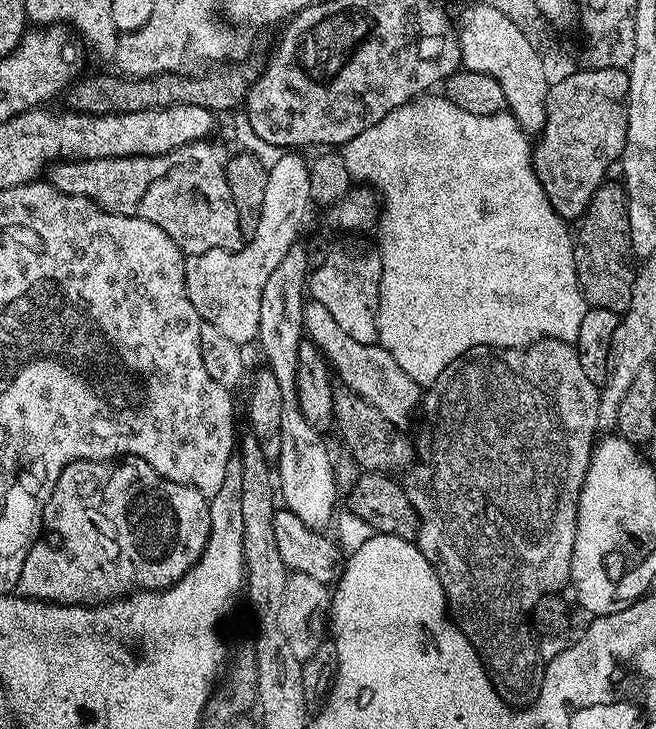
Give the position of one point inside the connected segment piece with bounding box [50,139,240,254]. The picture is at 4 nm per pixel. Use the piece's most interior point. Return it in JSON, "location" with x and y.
{"location":[184,192]}

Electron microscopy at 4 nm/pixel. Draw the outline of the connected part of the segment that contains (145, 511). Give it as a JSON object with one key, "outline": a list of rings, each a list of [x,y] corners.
{"outline":[[[137,456],[117,459],[115,462],[107,460],[79,460],[62,470],[54,490],[50,494],[50,502],[44,507],[44,526],[32,549],[26,554],[26,562],[22,562],[22,578],[18,578],[16,592],[30,600],[45,600],[48,604],[107,604],[109,600],[119,600],[133,590],[159,590],[170,588],[180,581],[181,576],[192,565],[200,560],[204,548],[208,545],[210,534],[210,514],[208,500],[196,488],[189,484],[179,484],[159,476],[153,468]]]}

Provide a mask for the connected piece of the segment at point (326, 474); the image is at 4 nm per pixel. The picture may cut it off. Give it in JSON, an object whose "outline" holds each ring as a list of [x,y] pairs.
{"outline":[[[296,243],[286,258],[270,274],[262,290],[262,306],[258,313],[258,334],[256,340],[264,351],[263,363],[278,378],[282,390],[282,450],[274,461],[274,472],[278,477],[278,496],[283,507],[289,508],[307,528],[324,530],[333,523],[336,508],[336,469],[334,459],[324,445],[325,437],[306,418],[298,406],[296,379],[298,378],[298,346],[305,339],[304,306],[306,285],[310,271],[308,250],[303,243]]]}

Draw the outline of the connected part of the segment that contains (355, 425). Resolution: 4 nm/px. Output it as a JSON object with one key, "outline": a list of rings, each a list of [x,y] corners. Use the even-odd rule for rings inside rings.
{"outline":[[[333,387],[334,394],[334,428],[340,431],[344,444],[348,447],[351,463],[364,472],[382,472],[400,474],[413,463],[414,444],[404,437],[401,429],[395,428],[379,410],[374,410],[370,402],[358,398],[349,388]]]}

